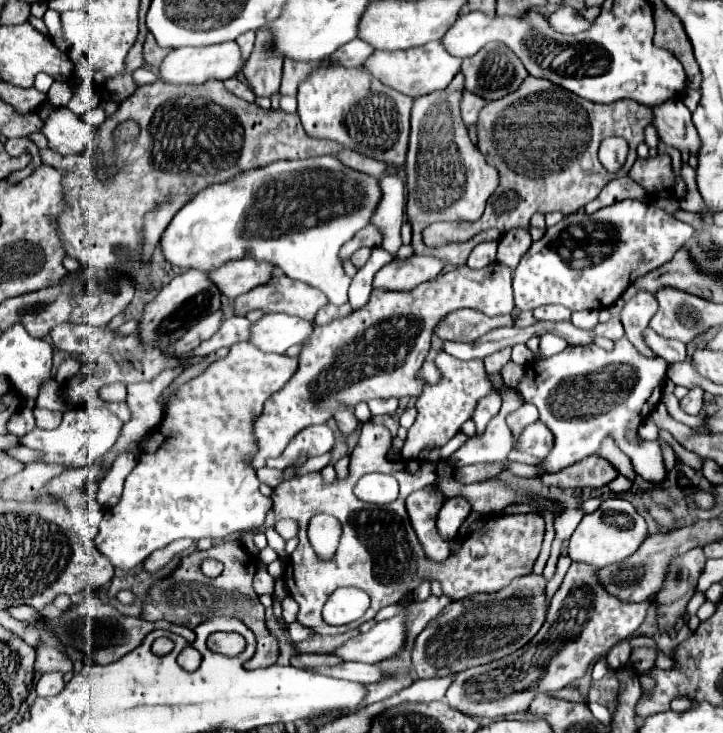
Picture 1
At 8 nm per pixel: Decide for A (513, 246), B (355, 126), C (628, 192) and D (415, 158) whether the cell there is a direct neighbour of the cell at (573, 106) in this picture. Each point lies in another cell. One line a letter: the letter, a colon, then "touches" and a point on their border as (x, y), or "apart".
A: touches (515, 228)
B: apart
C: touches (603, 185)
D: touches (485, 205)

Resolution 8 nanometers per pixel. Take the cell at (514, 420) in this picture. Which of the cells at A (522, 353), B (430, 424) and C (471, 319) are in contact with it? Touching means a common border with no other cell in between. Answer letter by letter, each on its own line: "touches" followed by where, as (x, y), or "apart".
A: apart
B: apart
C: apart

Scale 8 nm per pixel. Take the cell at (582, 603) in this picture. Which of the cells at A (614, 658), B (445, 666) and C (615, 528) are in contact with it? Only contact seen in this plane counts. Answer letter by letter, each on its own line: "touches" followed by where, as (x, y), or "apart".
A: touches (615, 644)
B: touches (512, 652)
C: touches (585, 564)

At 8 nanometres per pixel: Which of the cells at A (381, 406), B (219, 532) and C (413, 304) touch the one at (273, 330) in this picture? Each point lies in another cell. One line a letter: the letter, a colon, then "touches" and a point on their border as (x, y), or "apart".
A: apart
B: touches (263, 351)
C: touches (309, 335)

